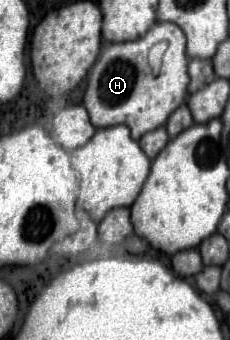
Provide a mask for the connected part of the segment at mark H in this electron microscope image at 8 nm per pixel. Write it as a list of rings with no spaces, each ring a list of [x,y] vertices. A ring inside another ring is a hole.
[[[156,22],[142,38],[122,44],[106,44],[88,74],[88,86],[84,92],[84,108],[90,114],[94,128],[124,124],[130,128],[132,138],[140,140],[150,130],[166,124],[168,116],[184,102],[188,86],[188,56],[182,30],[172,22]],[[156,42],[168,42],[168,50],[162,60],[158,76],[152,74],[148,64],[148,50]]]

